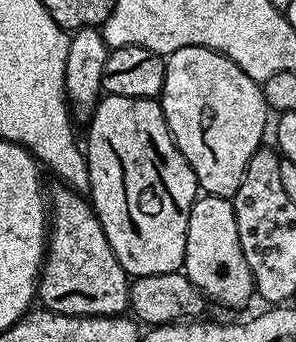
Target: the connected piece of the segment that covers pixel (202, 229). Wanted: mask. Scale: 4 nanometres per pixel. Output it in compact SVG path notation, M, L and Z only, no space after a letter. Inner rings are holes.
M216 194L196 197L187 214L187 239L181 270L212 303L243 306L251 296L253 298L256 293L254 278L242 252L234 208L228 199L218 198Z

